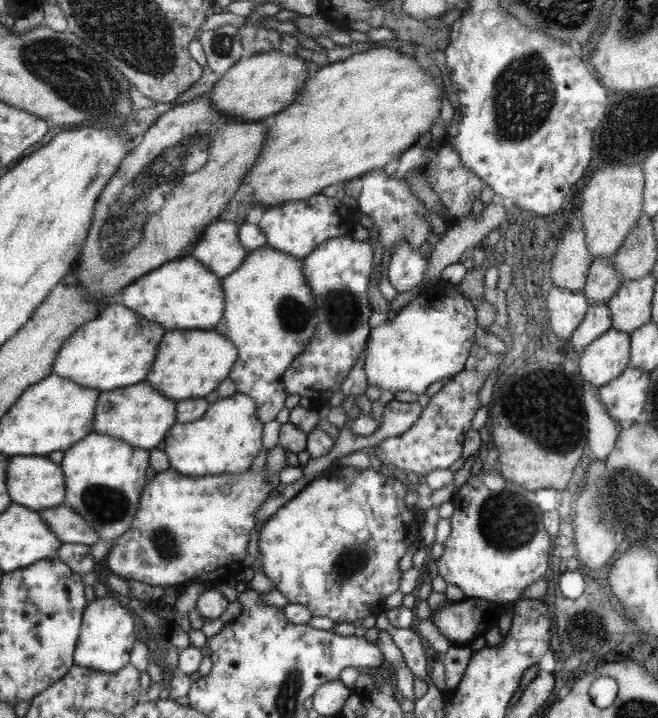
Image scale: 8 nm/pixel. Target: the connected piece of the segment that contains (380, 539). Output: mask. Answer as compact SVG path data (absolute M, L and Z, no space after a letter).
M345 465L325 478L317 475L263 523L257 541L261 572L287 602L301 604L311 616L325 616L335 625L383 613L385 598L399 584L397 562L413 546L421 527L421 516L403 501L405 492L401 481L385 477L370 466L361 469Z

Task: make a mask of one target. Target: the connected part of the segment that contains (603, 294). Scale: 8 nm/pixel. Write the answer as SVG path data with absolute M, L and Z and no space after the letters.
M593 258L581 293L589 304L606 303L621 284L621 274L615 270L611 258Z

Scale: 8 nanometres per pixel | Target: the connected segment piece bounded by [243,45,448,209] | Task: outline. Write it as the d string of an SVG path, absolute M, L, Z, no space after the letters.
M386 45L373 47L366 52L356 52L350 57L342 61L329 63L317 70L314 69L301 91L299 91L298 98L293 99L289 106L285 107L281 112L274 114L271 118L262 120L262 124L267 126L267 138L265 144L262 145L262 151L258 155L258 159L251 168L251 174L247 172L243 178L243 186L251 188L251 202L256 200L262 207L279 207L286 203L291 203L293 200L305 200L311 198L315 194L319 194L323 188L327 186L337 185L340 186L347 181L366 175L367 172L374 171L375 169L382 169L385 164L399 159L399 156L404 153L411 145L415 144L417 139L426 130L429 130L433 125L435 118L439 117L442 95L447 98L447 93L443 82L440 85L435 83L435 80L429 74L426 74L422 68L415 62L415 58L400 54L397 50L389 48Z

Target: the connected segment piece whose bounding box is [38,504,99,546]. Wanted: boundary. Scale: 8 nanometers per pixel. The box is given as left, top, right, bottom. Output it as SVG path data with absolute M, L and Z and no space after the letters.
M65 504L41 509L38 514L43 524L47 524L47 528L51 528L51 532L63 543L89 546L99 540L95 528L91 528L91 524L87 524L73 508Z

